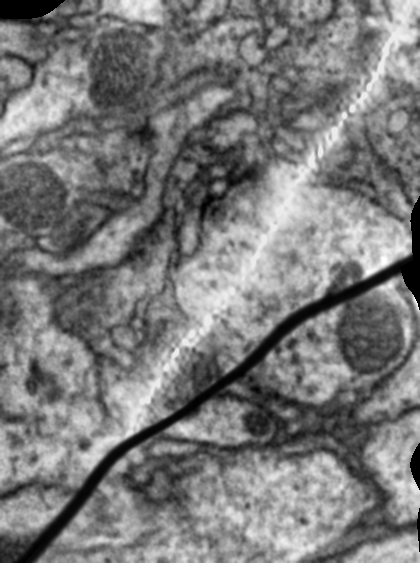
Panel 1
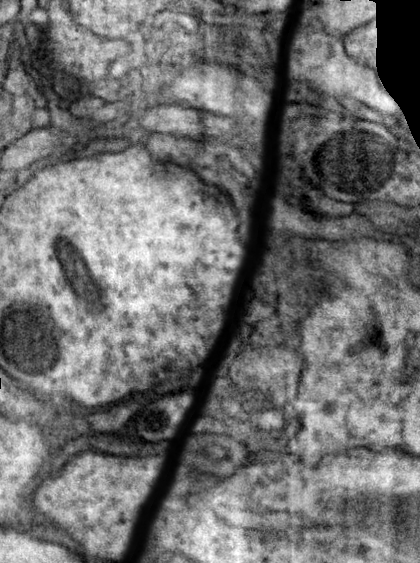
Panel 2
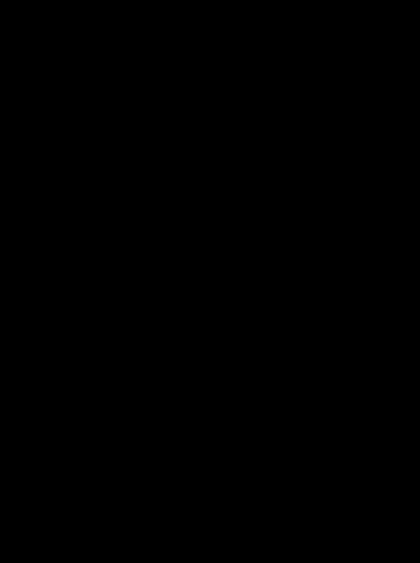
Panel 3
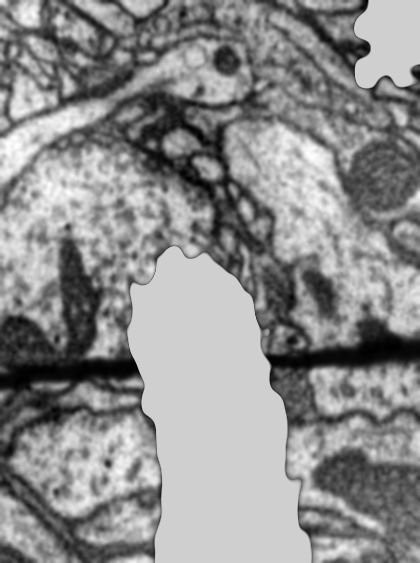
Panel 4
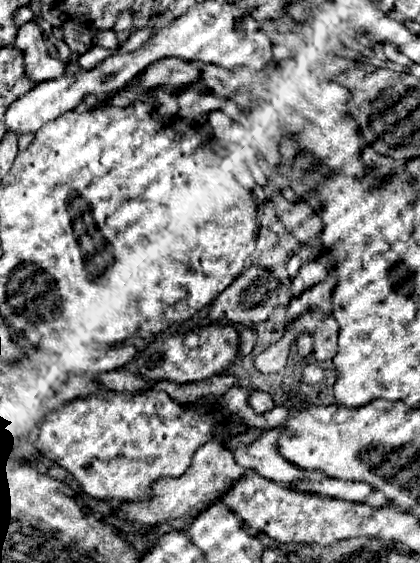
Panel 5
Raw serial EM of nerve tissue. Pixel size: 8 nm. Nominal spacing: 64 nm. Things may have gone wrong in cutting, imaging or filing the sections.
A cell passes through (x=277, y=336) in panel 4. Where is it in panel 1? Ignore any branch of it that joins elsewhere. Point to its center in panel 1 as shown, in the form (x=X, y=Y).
(x=128, y=338)

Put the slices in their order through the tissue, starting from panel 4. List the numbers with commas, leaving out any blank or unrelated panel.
4, 5, 2, 1

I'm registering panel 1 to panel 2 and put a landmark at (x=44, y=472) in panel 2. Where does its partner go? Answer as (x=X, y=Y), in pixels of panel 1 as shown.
(x=367, y=470)

